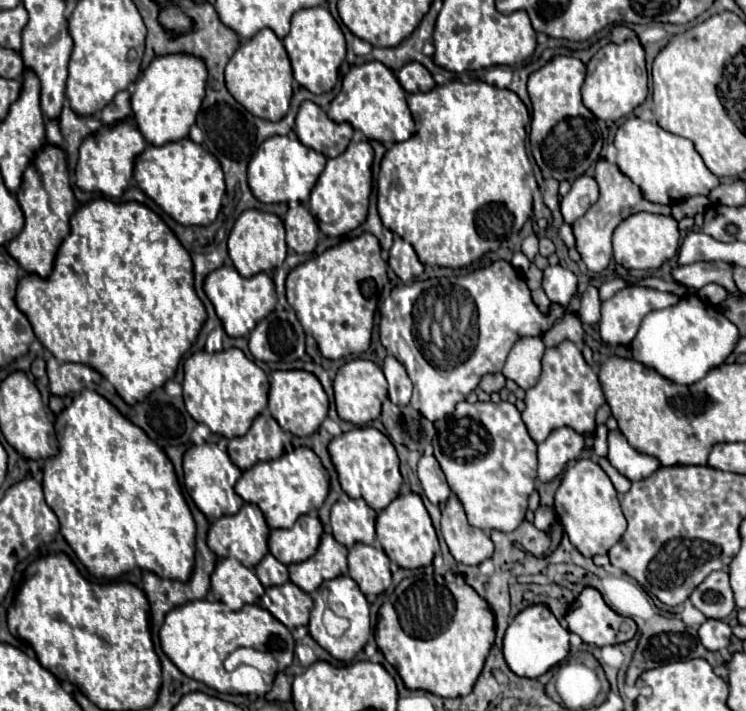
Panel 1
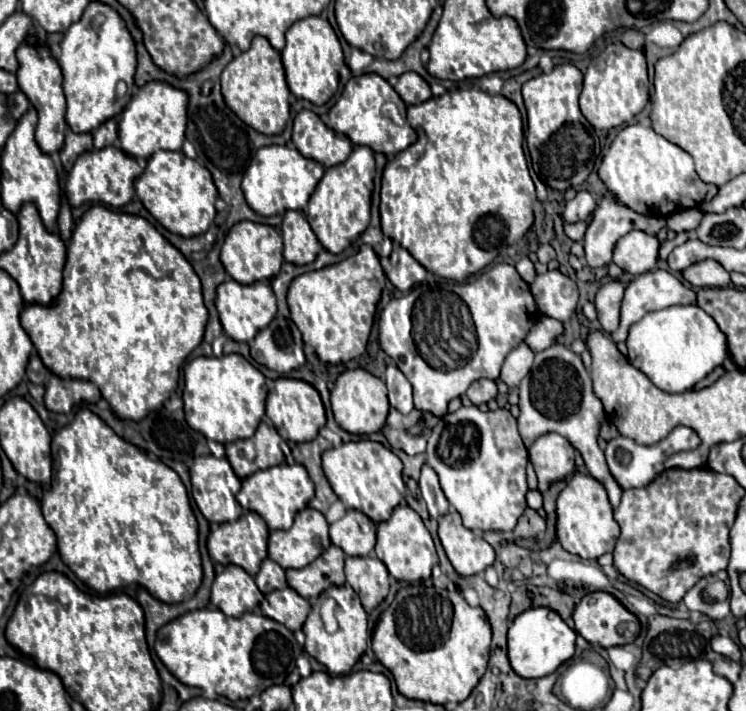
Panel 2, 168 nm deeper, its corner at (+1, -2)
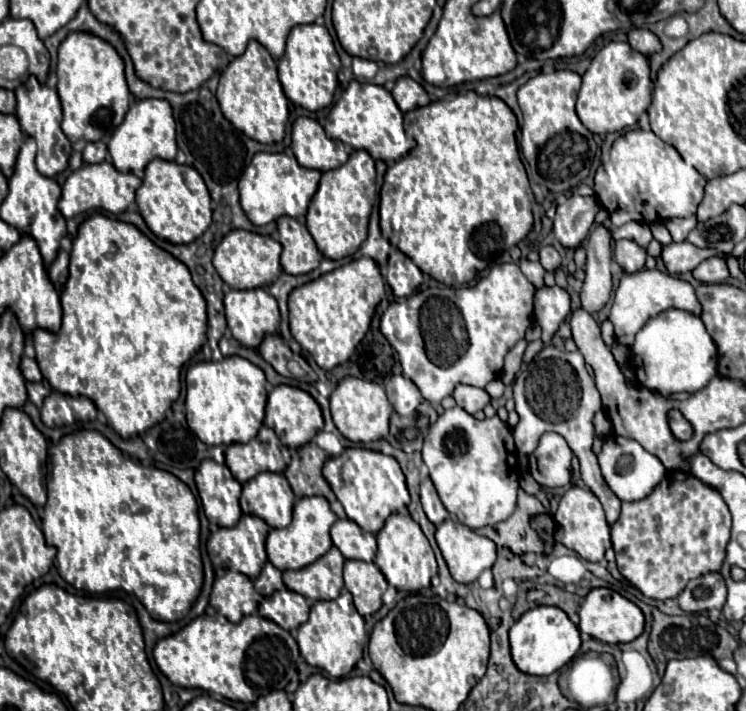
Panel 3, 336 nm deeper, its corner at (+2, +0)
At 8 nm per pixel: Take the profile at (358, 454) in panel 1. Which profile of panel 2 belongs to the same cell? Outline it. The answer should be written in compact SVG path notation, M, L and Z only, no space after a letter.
M371 439L349 441L323 453L323 471L335 495L345 503L347 509L363 511L367 517L375 519L375 523L387 521L391 517L391 511L403 501L405 483L401 479L401 469L403 463L399 457L383 443Z

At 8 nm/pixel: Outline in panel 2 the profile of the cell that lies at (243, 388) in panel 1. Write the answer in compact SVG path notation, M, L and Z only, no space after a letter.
M231 353L223 357L197 357L185 365L183 379L185 419L195 431L213 441L231 443L235 439L247 439L265 417L267 379L243 355Z

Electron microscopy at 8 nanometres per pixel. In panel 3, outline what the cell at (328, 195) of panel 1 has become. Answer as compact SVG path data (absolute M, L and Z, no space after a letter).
M352 151L350 159L332 171L322 173L320 187L308 207L306 227L328 259L344 259L358 251L368 233L368 219L376 199L376 169L374 159L366 151Z

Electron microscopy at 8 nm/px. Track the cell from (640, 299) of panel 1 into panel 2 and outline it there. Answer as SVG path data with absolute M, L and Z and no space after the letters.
M649 271L639 275L637 279L633 279L629 283L629 287L625 289L625 297L621 303L621 323L619 329L615 333L611 333L613 341L625 341L627 339L627 331L633 323L637 323L647 311L657 311L657 309L665 309L665 307L673 307L673 305L691 305L695 303L695 291L687 289L679 279L675 279L669 271Z

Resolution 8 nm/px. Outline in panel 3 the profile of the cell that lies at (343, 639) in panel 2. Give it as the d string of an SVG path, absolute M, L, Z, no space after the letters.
M343 588L337 599L332 601L316 601L310 609L310 617L306 623L298 627L298 647L304 661L312 667L324 669L330 677L348 675L356 661L362 657L366 645L365 620L358 615L353 604L351 593Z

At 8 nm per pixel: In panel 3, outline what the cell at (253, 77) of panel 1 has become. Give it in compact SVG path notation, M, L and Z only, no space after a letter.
M250 41L244 55L234 57L222 71L216 99L224 117L250 139L264 145L280 143L284 139L288 121L288 99L278 81L276 61L258 41Z

